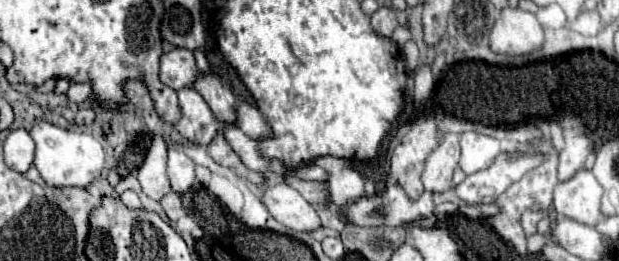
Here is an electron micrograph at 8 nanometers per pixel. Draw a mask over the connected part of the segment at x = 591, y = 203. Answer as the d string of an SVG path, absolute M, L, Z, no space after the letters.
M581 169L571 179L555 185L553 207L557 215L565 215L585 225L595 225L601 219L601 191L603 189L595 175L587 169Z

